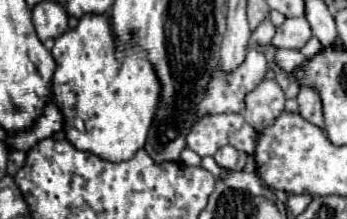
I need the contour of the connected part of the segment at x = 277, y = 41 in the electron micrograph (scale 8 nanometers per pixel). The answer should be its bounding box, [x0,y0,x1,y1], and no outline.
[273,17,311,49]

